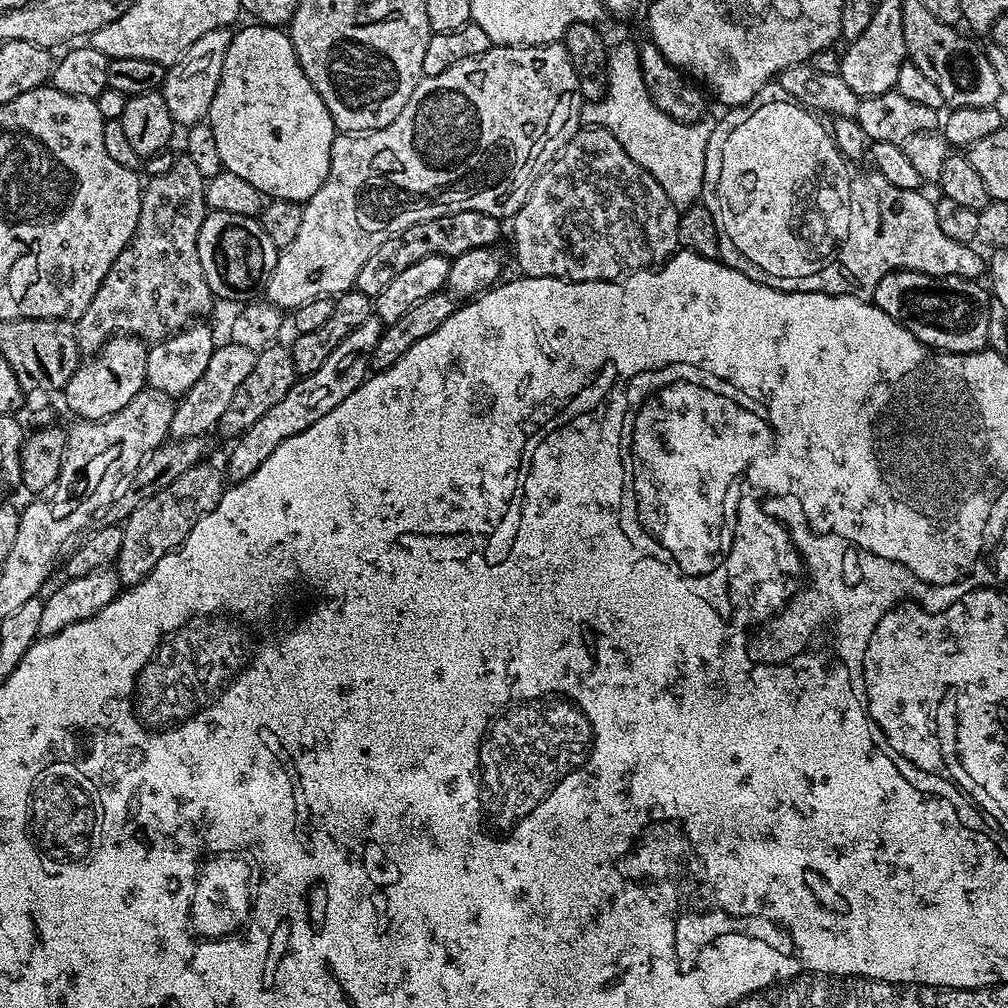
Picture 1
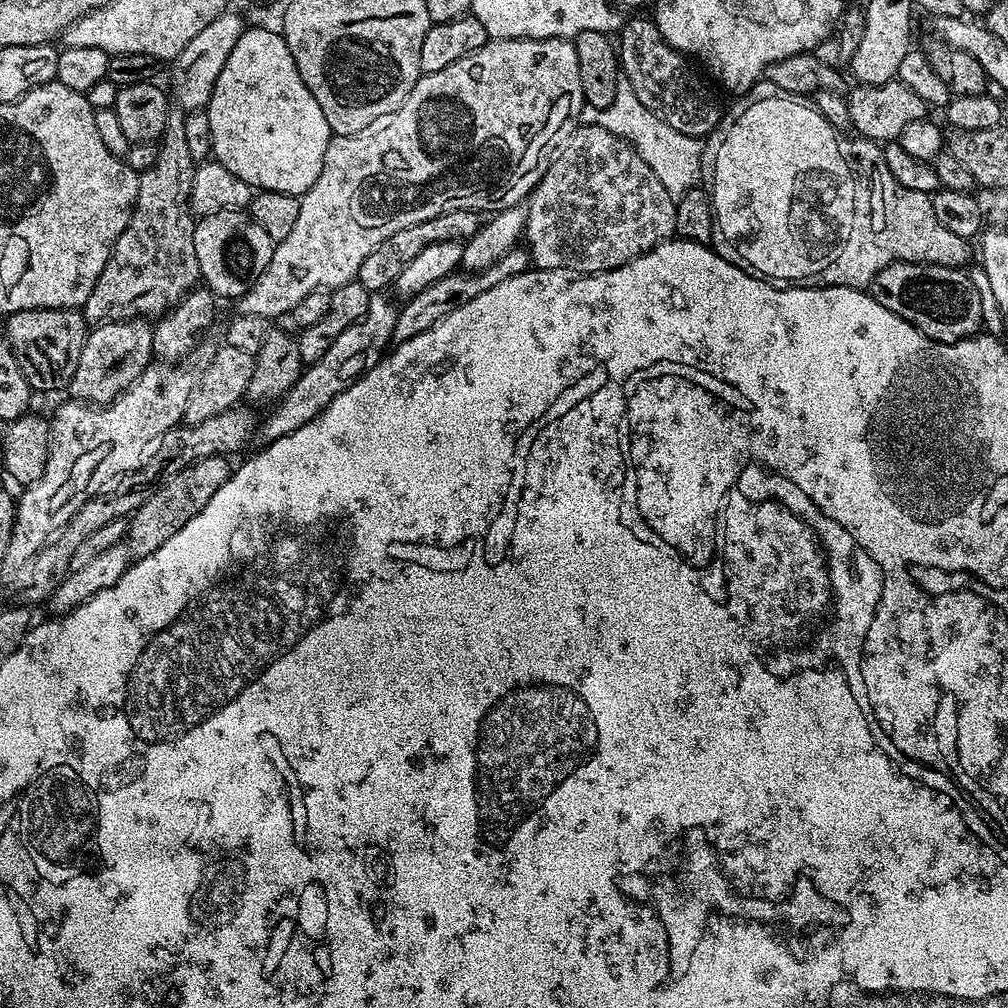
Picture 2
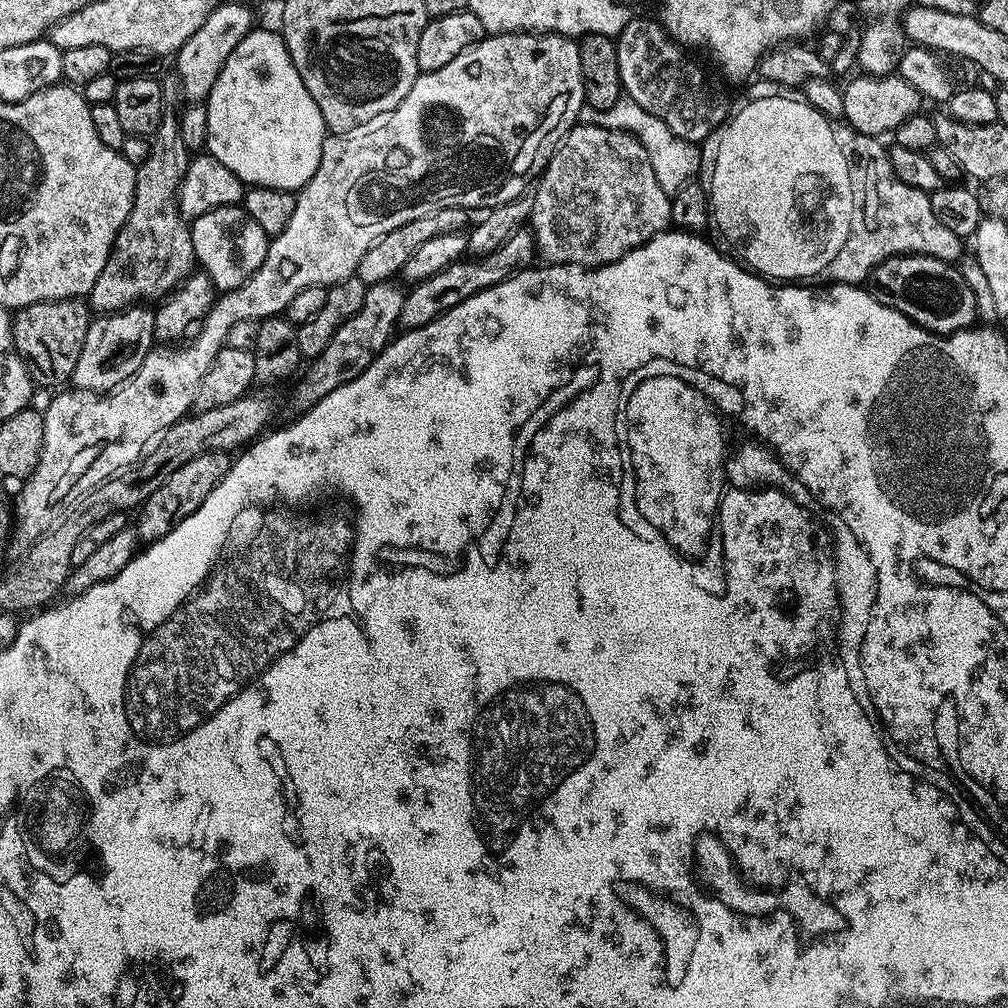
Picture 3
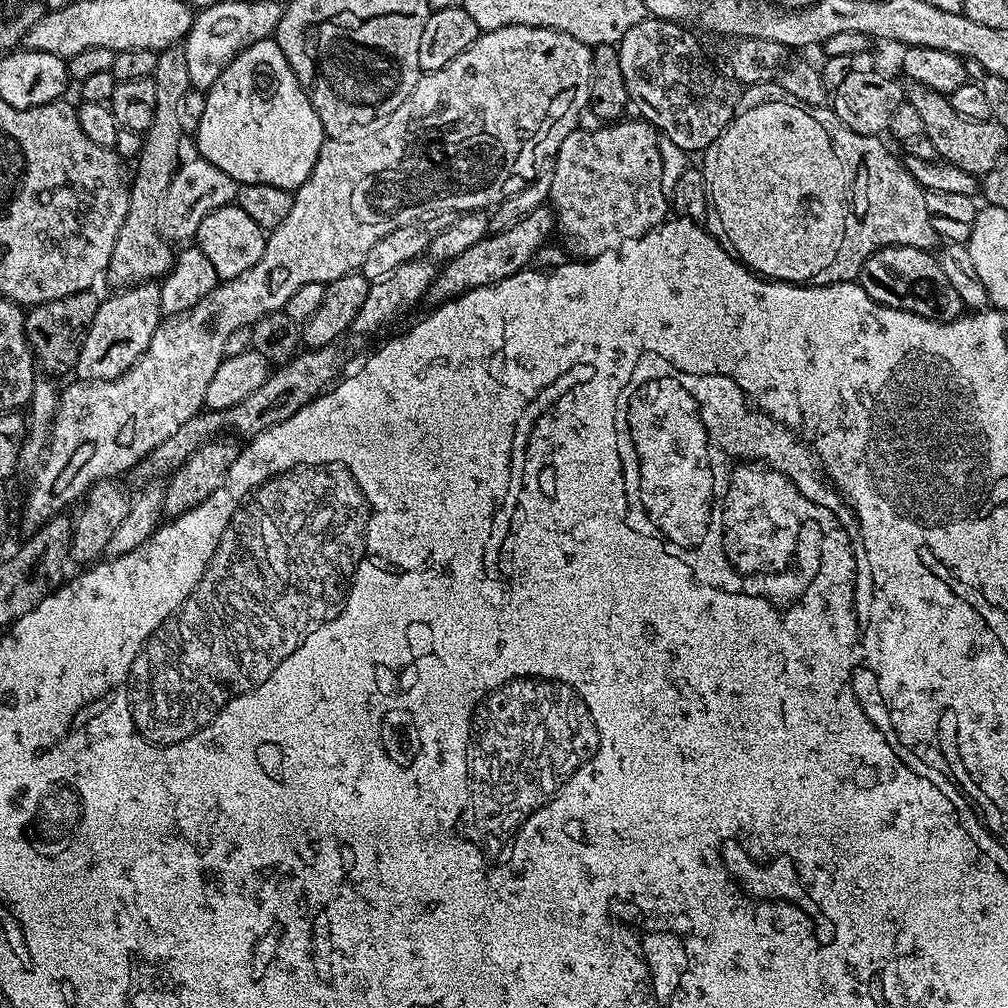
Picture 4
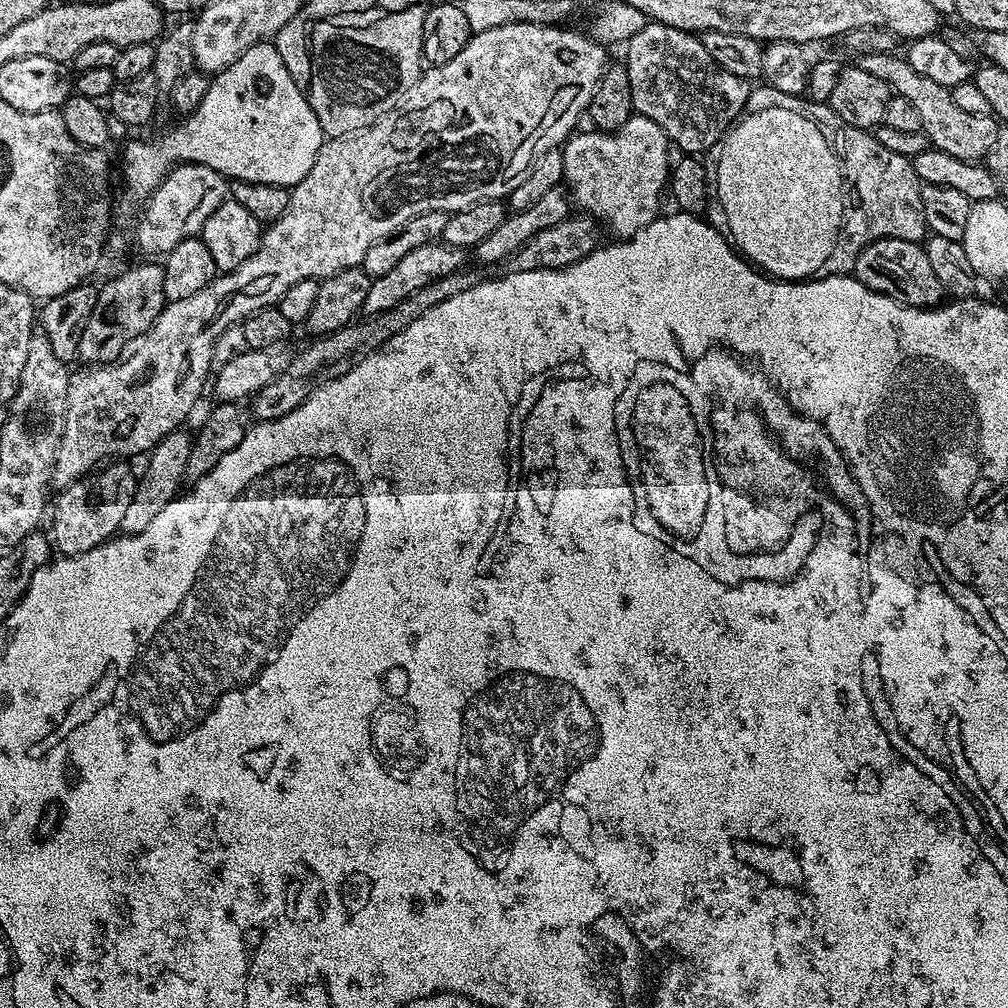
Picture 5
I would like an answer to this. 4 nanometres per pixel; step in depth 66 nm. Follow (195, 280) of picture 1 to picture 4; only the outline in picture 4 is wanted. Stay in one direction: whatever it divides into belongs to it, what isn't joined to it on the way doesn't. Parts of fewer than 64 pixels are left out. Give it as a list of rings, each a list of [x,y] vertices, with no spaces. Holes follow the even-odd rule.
[[[183,47],[164,48],[156,57],[158,66],[154,66],[151,75],[156,103],[154,122],[150,122],[148,131],[143,133],[140,155],[134,164],[136,177],[131,177],[128,190],[128,213],[118,230],[114,254],[110,254],[110,262],[106,269],[106,280],[116,284],[112,286],[131,286],[159,281],[171,270],[174,259],[173,245],[165,239],[158,227],[158,209],[166,186],[170,186],[176,169],[182,163],[180,139],[185,139],[186,133],[178,122],[178,102],[182,94],[186,94],[192,88],[192,83]]]

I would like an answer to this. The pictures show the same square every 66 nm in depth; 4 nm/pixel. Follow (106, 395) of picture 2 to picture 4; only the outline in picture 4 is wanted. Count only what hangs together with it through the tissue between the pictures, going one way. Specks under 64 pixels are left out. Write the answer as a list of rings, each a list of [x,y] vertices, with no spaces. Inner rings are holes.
[[[145,282],[121,287],[113,296],[104,296],[101,299],[98,310],[92,319],[92,325],[88,328],[86,338],[82,342],[82,350],[78,354],[78,362],[74,369],[75,375],[81,380],[113,380],[120,376],[150,346],[150,338],[154,338],[154,330],[160,325],[162,313],[160,311],[160,286],[156,282]]]

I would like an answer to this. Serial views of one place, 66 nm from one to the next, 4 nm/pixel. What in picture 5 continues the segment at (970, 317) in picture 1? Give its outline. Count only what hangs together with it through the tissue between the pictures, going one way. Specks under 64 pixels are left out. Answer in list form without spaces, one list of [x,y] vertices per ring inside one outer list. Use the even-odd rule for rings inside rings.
[[[882,238],[866,245],[856,256],[854,279],[870,290],[881,292],[909,308],[937,309],[945,303],[946,291],[930,266],[925,249],[917,241],[902,238]]]

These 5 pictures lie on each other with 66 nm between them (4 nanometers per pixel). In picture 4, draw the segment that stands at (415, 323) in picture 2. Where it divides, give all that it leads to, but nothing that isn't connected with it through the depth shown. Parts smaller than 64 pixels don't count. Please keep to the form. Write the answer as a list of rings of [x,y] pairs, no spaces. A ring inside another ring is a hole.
[[[541,206],[530,210],[530,214],[526,214],[526,218],[518,218],[518,222],[514,226],[510,226],[501,232],[492,232],[484,236],[482,242],[474,242],[474,246],[470,246],[470,250],[462,250],[462,254],[458,254],[452,260],[447,261],[437,271],[434,282],[428,287],[426,293],[426,300],[429,300],[429,305],[445,304],[447,300],[454,300],[463,292],[469,292],[475,288],[485,288],[487,284],[497,284],[514,274],[525,271],[531,265],[528,263],[535,258],[536,251],[543,246],[544,239],[550,234],[553,235],[555,224],[556,213],[552,211],[551,207]]]

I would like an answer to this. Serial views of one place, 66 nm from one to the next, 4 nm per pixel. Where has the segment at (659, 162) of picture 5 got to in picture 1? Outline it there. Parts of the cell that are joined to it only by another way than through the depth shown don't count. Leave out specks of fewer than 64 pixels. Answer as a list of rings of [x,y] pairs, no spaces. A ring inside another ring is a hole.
[[[581,127],[560,155],[534,182],[526,202],[511,217],[516,264],[526,276],[553,276],[559,280],[619,280],[629,272],[659,266],[677,251],[680,212],[666,198],[666,190],[605,128]]]

